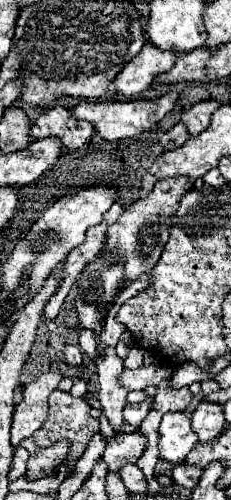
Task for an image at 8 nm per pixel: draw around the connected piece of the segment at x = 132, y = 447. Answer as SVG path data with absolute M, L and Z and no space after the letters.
M137 429L135 433L121 433L107 441L103 461L109 471L119 471L125 463L135 463L147 449L147 437Z

